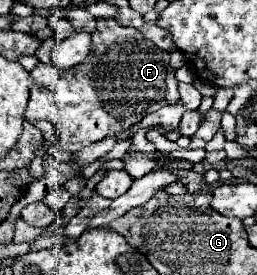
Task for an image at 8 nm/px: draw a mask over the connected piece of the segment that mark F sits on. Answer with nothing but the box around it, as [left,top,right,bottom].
[24,18,178,152]

